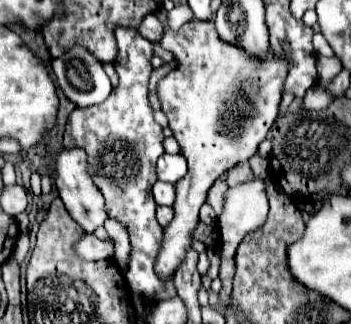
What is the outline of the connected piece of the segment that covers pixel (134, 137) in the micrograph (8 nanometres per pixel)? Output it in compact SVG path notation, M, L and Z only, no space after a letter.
M115 27L113 35L119 49L113 63L119 75L119 85L103 103L75 109L69 115L63 145L83 147L89 153L89 171L93 173L95 185L105 195L109 217L121 221L131 237L131 255L125 279L137 295L151 303L159 303L175 297L177 291L173 281L163 281L155 271L155 259L161 253L163 229L155 219L157 203L151 195L151 187L157 181L155 163L163 155L165 135L161 125L153 119L147 99L147 81L151 75L149 59L153 51L151 43L145 41L135 29Z

